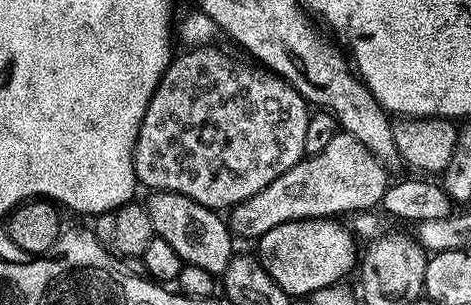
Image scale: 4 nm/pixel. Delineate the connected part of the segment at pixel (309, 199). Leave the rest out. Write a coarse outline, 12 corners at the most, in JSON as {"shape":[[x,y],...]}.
{"shape":[[340,131],[247,202],[232,229],[370,211],[388,171]]}

